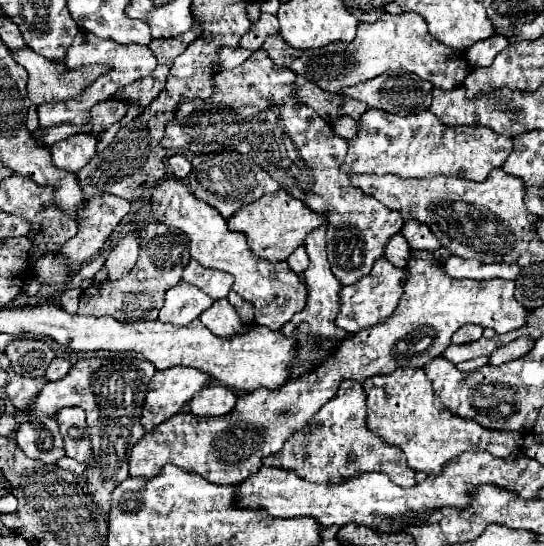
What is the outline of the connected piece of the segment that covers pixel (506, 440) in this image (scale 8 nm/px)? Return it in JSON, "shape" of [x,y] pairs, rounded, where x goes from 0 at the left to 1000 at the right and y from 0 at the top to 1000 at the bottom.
{"shape":[[[732,674],[721,685],[673,696],[665,711],[673,718],[676,784],[710,813],[739,821],[757,861],[776,861],[787,872],[798,872],[820,846],[860,824],[893,824],[915,839],[930,839],[960,824],[956,791],[897,788],[871,769],[853,769],[824,755],[798,722],[790,692],[776,674]]]}

